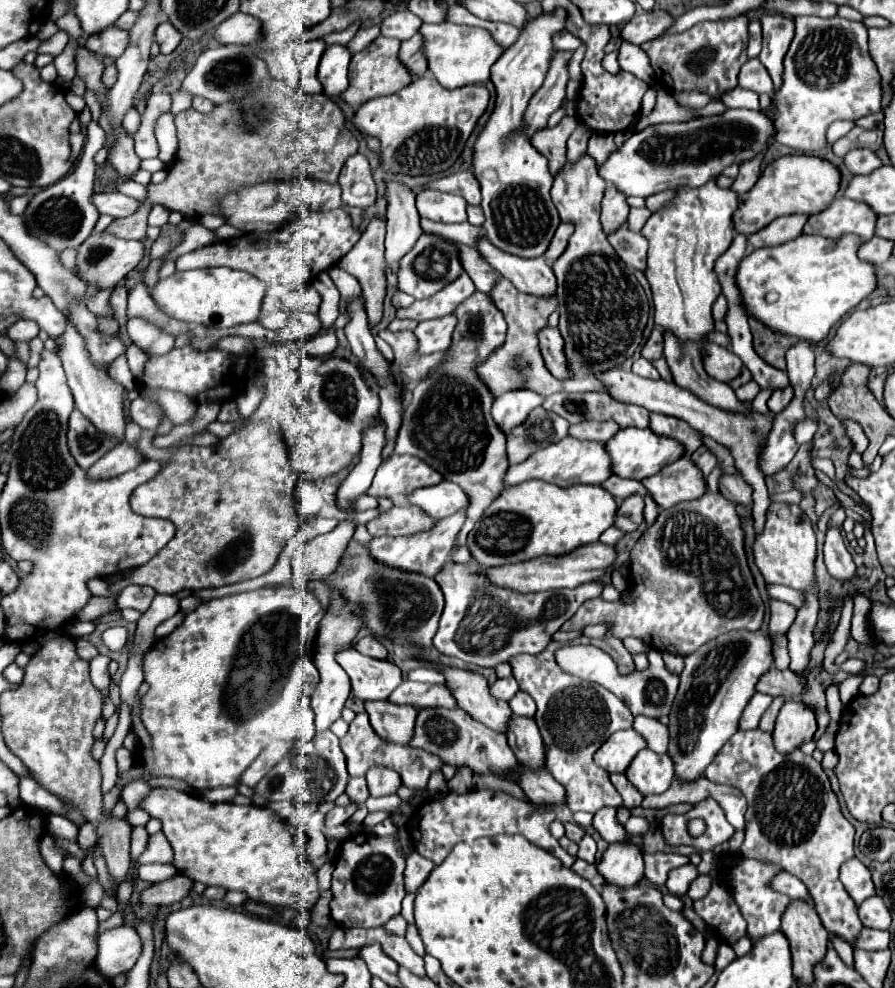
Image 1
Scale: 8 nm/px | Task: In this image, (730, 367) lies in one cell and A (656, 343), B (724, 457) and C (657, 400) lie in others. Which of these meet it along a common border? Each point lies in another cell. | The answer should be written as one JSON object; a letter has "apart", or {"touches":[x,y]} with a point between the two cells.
{"A":"apart","B":"apart","C":"apart"}

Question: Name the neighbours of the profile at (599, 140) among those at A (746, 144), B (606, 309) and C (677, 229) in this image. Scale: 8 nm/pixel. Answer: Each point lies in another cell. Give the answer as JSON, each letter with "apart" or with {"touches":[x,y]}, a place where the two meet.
{"A":{"touches":[608,155]},"B":{"touches":[593,158]},"C":"apart"}

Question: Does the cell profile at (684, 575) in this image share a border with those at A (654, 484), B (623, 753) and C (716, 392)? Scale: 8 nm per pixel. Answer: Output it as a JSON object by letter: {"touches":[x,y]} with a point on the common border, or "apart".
{"A":{"touches":[683,501]},"B":"apart","C":"apart"}

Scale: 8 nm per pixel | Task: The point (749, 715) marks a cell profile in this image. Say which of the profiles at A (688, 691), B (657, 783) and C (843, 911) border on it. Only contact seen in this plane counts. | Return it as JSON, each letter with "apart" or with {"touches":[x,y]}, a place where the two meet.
{"A":{"touches":[743,709]},"B":"apart","C":{"touches":[748,730]}}

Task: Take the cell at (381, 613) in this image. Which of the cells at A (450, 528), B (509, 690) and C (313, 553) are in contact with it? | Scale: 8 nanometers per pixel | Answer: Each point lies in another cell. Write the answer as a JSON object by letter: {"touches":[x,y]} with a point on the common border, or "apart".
{"A":{"touches":[395,568]},"B":"apart","C":{"touches":[338,561]}}

